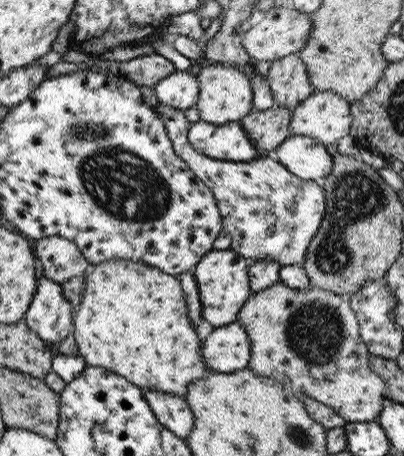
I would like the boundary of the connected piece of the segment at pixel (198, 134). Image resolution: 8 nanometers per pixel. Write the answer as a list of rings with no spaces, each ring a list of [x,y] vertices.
[[[198,120],[188,127],[186,139],[194,151],[214,160],[252,161],[272,155],[256,150],[238,122],[218,126]]]

